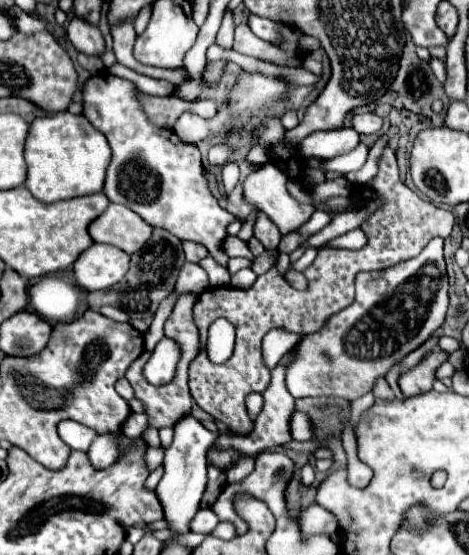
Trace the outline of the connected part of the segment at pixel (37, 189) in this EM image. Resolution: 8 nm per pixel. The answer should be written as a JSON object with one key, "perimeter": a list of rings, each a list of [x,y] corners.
{"perimeter":[[[62,111],[32,121],[24,159],[28,165],[26,187],[42,203],[56,203],[82,195],[100,193],[104,189],[104,173],[110,161],[110,147],[106,137],[90,125],[84,115]]]}

